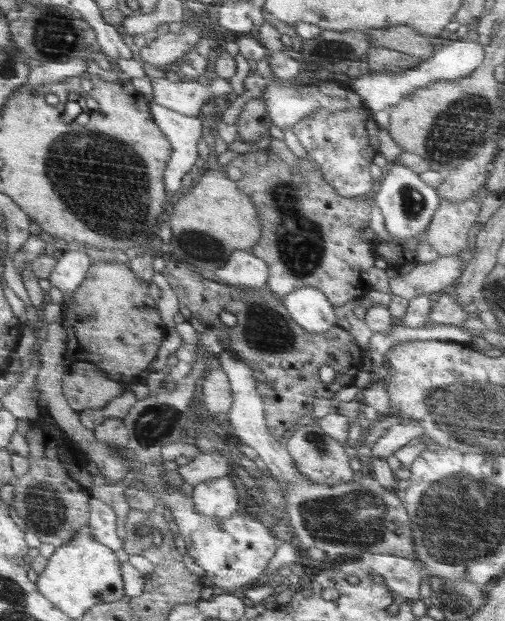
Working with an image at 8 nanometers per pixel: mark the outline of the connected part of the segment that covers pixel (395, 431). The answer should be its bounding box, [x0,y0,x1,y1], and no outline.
[371,419,426,459]

